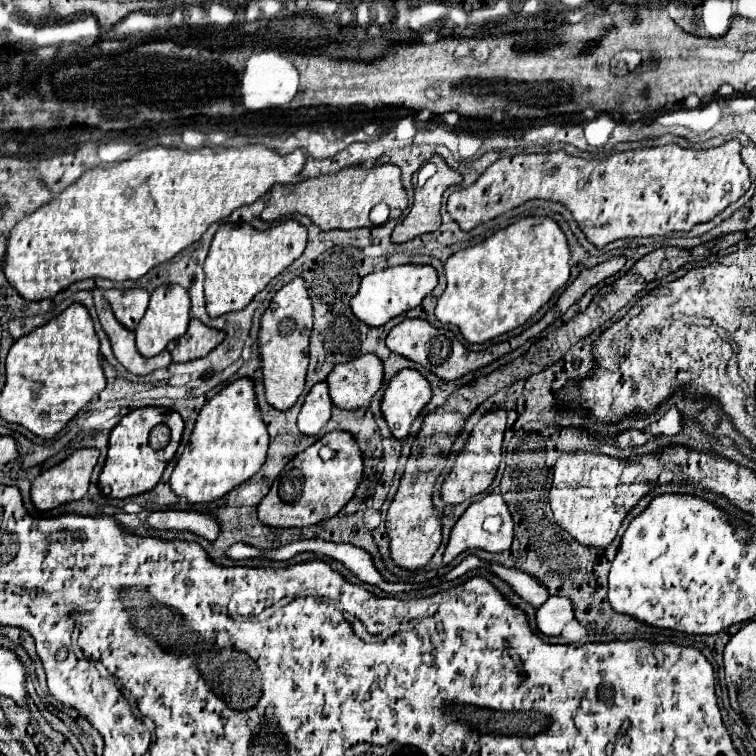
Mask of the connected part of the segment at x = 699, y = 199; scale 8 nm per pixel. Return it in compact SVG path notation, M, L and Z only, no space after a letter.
M730 139L720 147L700 149L700 151L684 149L674 143L662 147L644 147L626 153L616 153L606 161L584 161L580 157L570 157L564 151L556 151L548 155L520 153L514 157L498 159L468 189L454 191L448 197L446 209L452 215L452 219L460 225L460 229L468 231L530 199L560 201L570 209L586 239L598 249L602 249L604 245L616 239L652 237L652 235L666 235L672 231L690 231L696 223L710 221L714 215L724 211L730 203L738 201L738 197L744 195L748 187L750 187L748 167L744 167L740 159L738 139Z

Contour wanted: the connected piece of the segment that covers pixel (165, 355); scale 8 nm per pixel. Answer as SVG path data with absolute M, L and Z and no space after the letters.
M94 289L94 303L96 303L96 311L98 311L98 319L102 323L102 329L106 333L106 337L112 343L114 355L116 359L134 375L148 375L156 369L168 367L172 363L170 353L162 351L156 357L144 357L138 353L136 343L134 343L134 333L130 329L126 329L122 323L116 321L108 301L104 299L100 289Z

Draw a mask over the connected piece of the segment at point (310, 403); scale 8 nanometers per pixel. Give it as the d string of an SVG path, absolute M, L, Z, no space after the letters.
M320 381L306 395L304 405L298 415L298 429L304 435L316 435L330 421L332 415L332 399L328 395L328 383Z

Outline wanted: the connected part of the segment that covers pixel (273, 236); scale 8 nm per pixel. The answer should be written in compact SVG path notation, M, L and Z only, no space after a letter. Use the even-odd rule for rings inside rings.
M286 219L268 231L256 231L248 223L222 223L212 239L210 253L204 263L206 273L206 311L210 317L220 317L230 311L244 309L256 293L260 293L278 273L282 273L306 247L306 229Z

